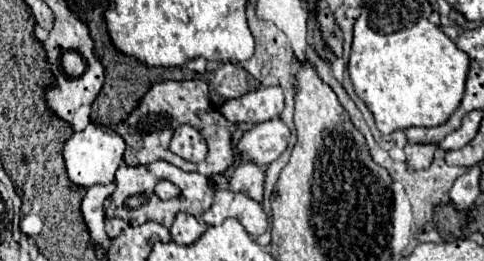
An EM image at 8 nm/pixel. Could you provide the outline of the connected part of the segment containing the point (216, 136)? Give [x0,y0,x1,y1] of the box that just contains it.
[115,79,253,177]

